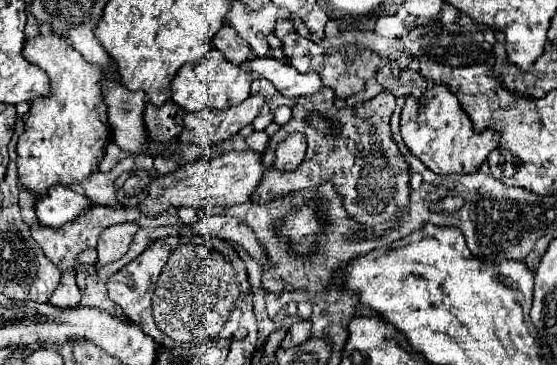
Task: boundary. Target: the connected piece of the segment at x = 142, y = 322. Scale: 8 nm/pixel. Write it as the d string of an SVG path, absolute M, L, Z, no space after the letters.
M165 237L161 241L155 241L153 245L149 245L149 249L145 249L145 253L141 253L141 257L137 257L137 261L131 261L129 265L125 265L125 269L119 269L107 281L107 297L123 309L125 317L131 323L139 323L141 331L153 337L155 343L167 345L167 347L171 347L169 337L165 337L165 333L161 333L161 329L153 325L153 289L157 287L157 277L161 277L161 269L165 269L165 261L169 261L169 253L177 249L177 241L181 241L181 237Z

